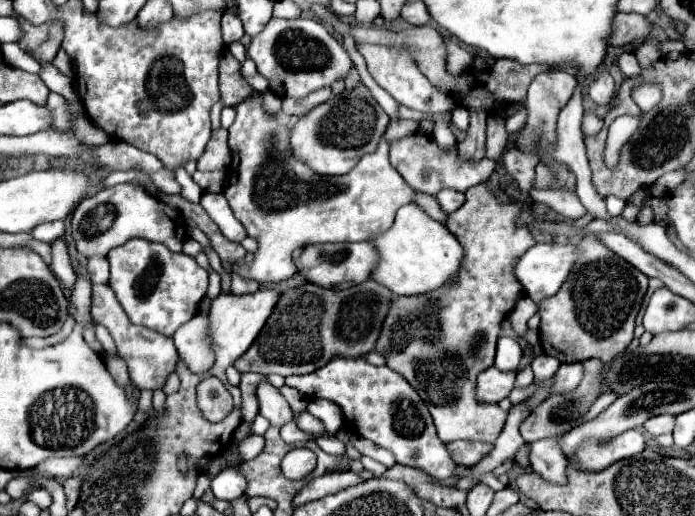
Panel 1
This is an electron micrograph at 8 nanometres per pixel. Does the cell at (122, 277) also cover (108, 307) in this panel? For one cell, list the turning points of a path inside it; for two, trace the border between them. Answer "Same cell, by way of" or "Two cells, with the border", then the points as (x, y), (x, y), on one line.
Two cells, with the border (108, 284), (115, 292), (116, 300), (129, 316), (131, 323), (143, 326), (157, 333), (162, 333), (165, 337), (172, 337)

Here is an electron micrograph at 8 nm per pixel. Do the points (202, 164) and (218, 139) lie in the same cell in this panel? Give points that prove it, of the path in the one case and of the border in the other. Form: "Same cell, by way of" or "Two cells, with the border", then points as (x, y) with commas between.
Same cell, by way of (218, 156)

